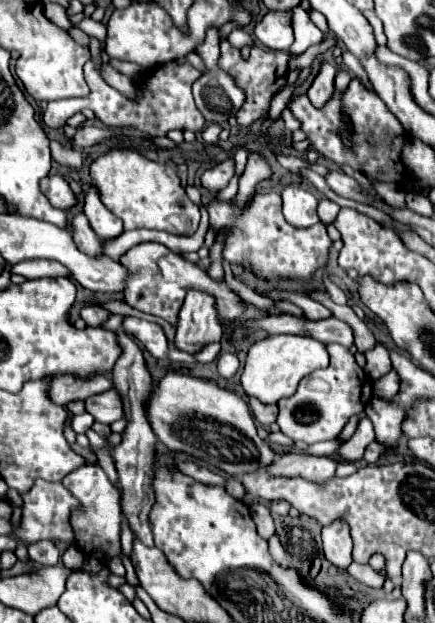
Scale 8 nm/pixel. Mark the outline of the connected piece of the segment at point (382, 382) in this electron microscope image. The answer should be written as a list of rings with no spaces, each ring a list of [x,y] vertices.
[[[392,368],[386,375],[372,382],[374,396],[379,398],[392,398],[398,393],[400,377]]]

